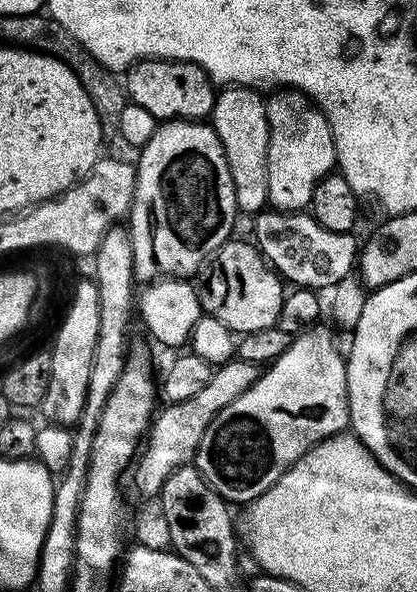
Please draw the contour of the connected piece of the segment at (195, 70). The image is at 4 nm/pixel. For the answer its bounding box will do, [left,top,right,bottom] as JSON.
[123,58,218,120]

